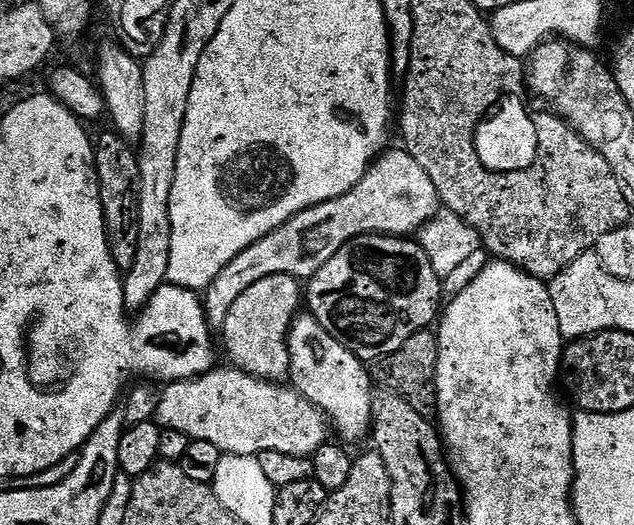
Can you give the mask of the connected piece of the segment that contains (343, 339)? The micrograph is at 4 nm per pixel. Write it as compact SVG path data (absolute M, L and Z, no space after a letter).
M364 234L360 238L350 240L318 272L306 282L307 309L354 356L361 360L379 360L398 352L414 332L429 329L442 313L442 278L431 267L426 252L419 241L408 236L391 234Z

